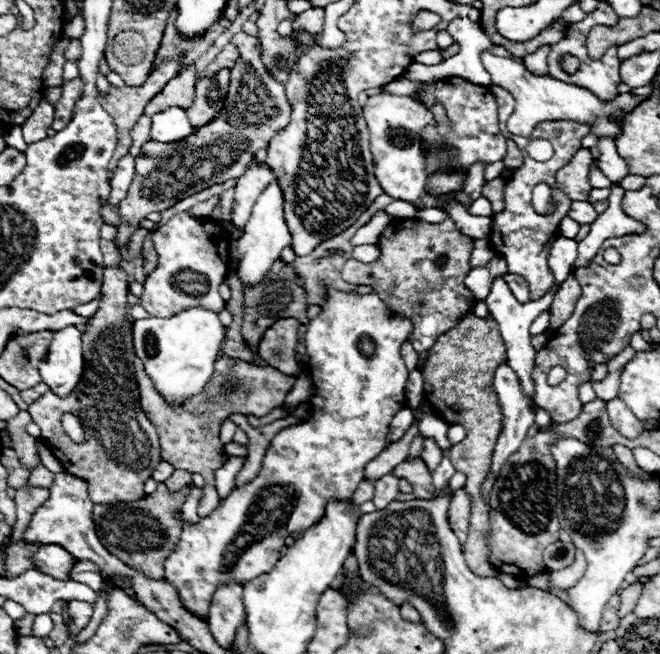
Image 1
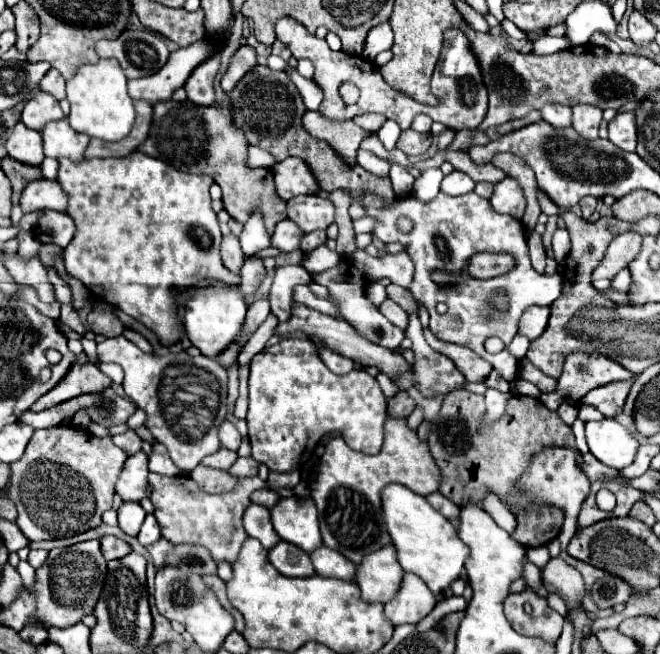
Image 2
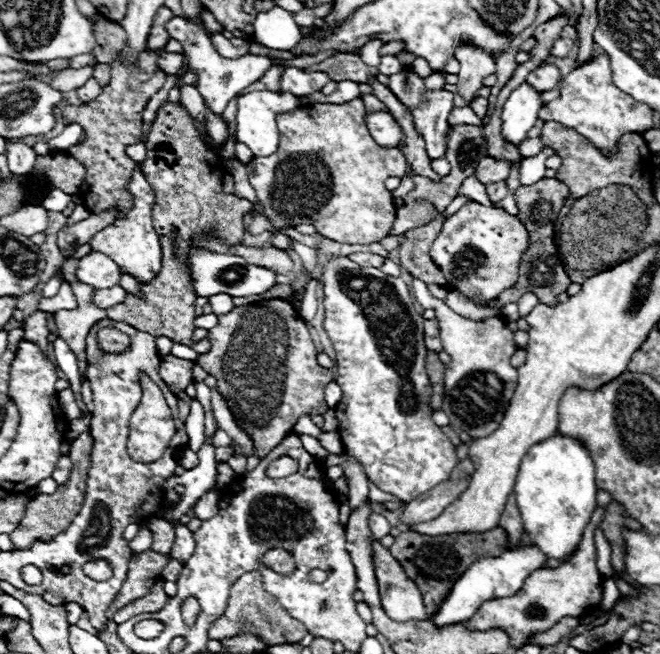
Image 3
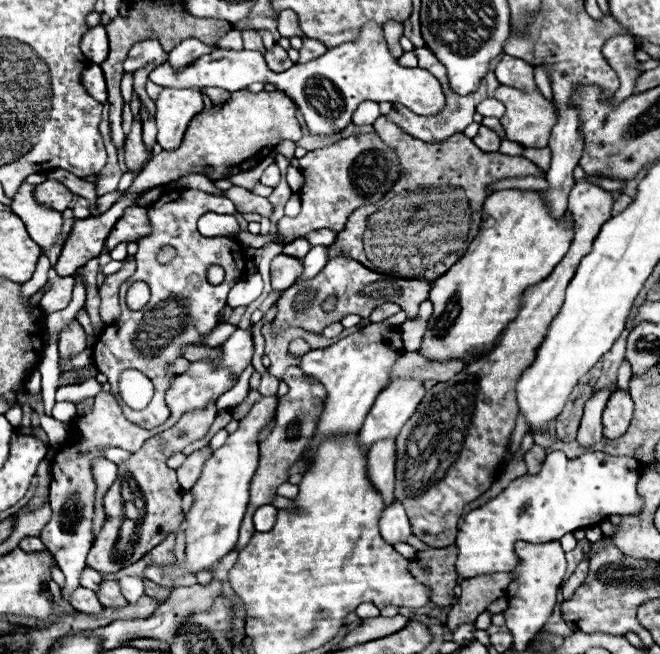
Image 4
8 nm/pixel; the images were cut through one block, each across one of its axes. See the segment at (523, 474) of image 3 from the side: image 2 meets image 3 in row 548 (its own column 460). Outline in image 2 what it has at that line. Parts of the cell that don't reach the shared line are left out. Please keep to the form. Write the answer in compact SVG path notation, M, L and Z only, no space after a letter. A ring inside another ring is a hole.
M388 484L382 490L382 514L400 566L406 572L420 576L438 602L450 598L450 584L462 576L468 556L468 546L460 542L456 528L438 510L434 510L424 496L414 494L402 484Z

